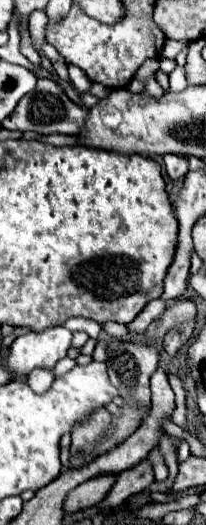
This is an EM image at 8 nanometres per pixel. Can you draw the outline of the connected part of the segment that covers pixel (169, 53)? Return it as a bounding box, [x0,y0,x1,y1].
[162,41,190,59]

